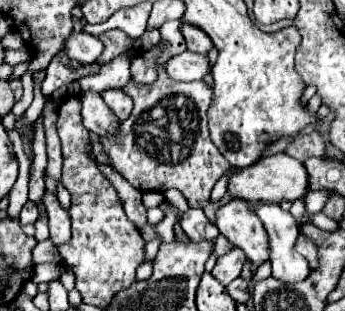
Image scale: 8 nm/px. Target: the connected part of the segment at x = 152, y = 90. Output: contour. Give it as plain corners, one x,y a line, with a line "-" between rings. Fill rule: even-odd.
180,20
166,22
162,26
162,46
160,46
160,54
158,54
158,80
148,84
148,86
146,84
138,86
138,82
134,82
130,78
130,82
122,90
134,100
134,110
132,110
130,118
118,122
118,128
114,134
100,136
98,142
102,146
102,150
106,152
114,170
118,170
140,192
150,192
150,190
164,192
166,188
178,188
190,206
204,206
210,198
212,186
230,168
230,164
216,150
214,142
210,142
210,134
208,134
206,112
208,112
212,96
214,96
213,88
207,86
203,80
190,83
174,82
164,72
164,62
168,58
172,58
174,54
180,54
184,50
186,50
186,44
184,44
184,38
180,32

